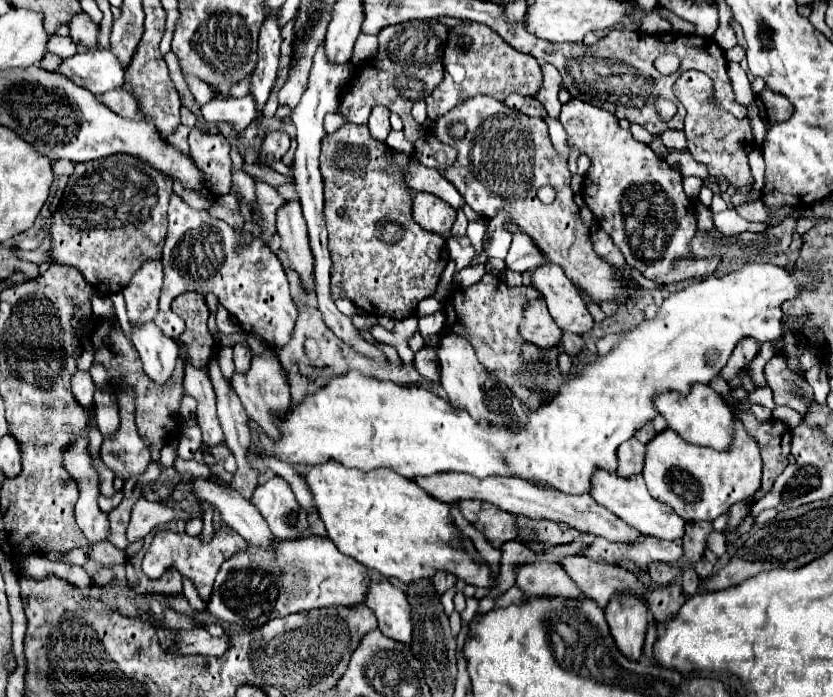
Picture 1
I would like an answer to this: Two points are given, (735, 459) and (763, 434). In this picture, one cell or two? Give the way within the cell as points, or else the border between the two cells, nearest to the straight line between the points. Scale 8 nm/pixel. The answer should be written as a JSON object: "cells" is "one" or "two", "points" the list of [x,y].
{"cells":"two","points":[[735,417],[742,421],[747,435],[751,436],[751,439],[754,439],[759,446],[763,462],[763,476],[760,489],[755,497]]}

